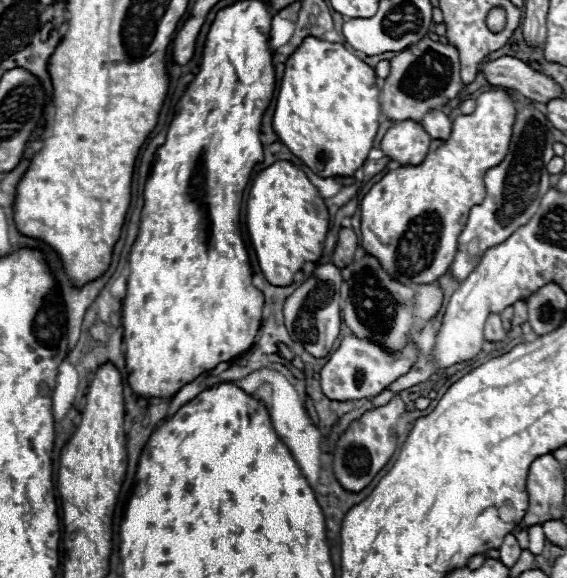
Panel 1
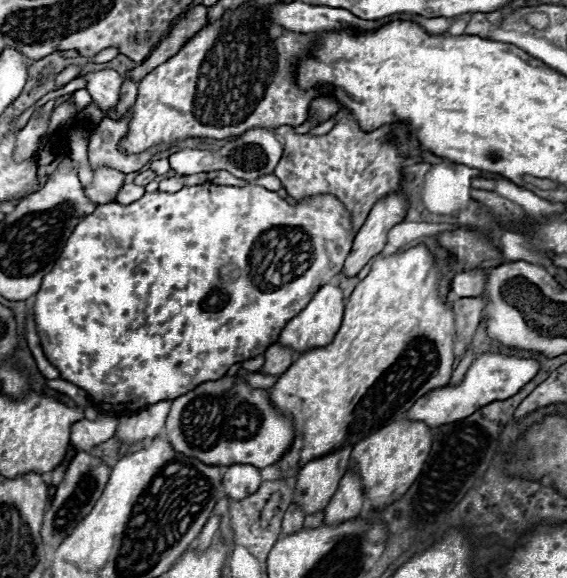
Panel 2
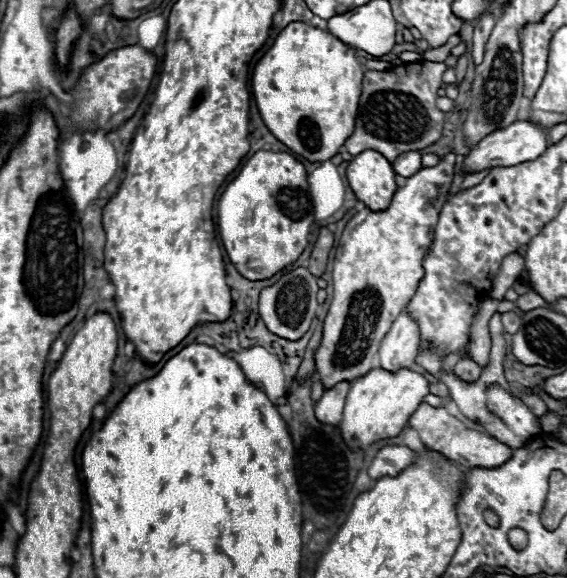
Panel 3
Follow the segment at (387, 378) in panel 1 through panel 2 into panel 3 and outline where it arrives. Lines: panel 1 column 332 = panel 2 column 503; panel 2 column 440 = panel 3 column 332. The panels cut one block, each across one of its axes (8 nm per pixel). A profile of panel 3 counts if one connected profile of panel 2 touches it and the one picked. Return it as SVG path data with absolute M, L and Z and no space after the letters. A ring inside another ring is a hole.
M338 382L334 388L326 390L314 406L316 418L324 424L332 424L332 426L340 424L348 390L350 390L350 382Z

